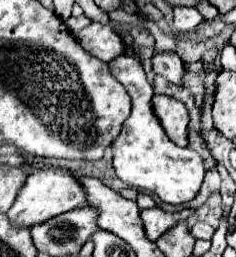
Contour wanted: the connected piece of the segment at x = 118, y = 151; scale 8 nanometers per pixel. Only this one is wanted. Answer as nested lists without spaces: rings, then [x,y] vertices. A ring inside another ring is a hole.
[[[122,53],[114,57],[108,63],[108,69],[132,97],[132,115],[124,121],[120,135],[112,141],[112,165],[116,175],[132,187],[156,193],[164,203],[180,205],[192,201],[204,179],[204,159],[194,149],[182,149],[168,139],[164,127],[160,127],[160,121],[152,111],[152,85],[146,79],[142,63],[134,55]]]

